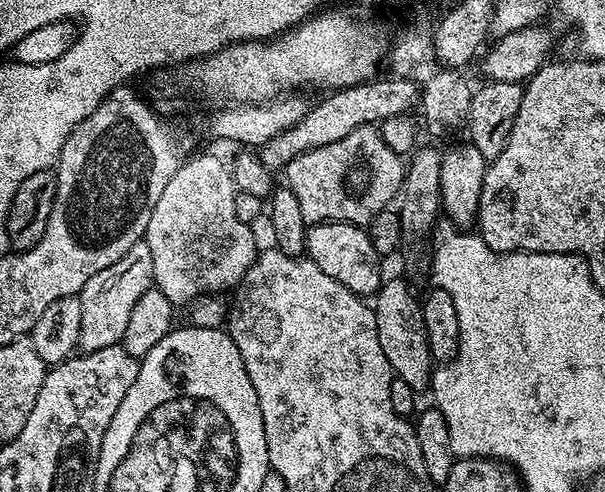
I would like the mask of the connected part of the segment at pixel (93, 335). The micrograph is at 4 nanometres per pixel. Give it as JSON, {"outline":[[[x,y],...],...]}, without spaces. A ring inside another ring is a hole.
{"outline":[[[140,241],[121,257],[121,261],[113,261],[109,269],[101,269],[101,273],[93,273],[89,281],[85,281],[83,290],[79,292],[81,301],[81,333],[78,350],[86,353],[113,347],[123,342],[123,334],[129,322],[133,305],[153,286],[153,256],[149,254],[149,245]]]}

